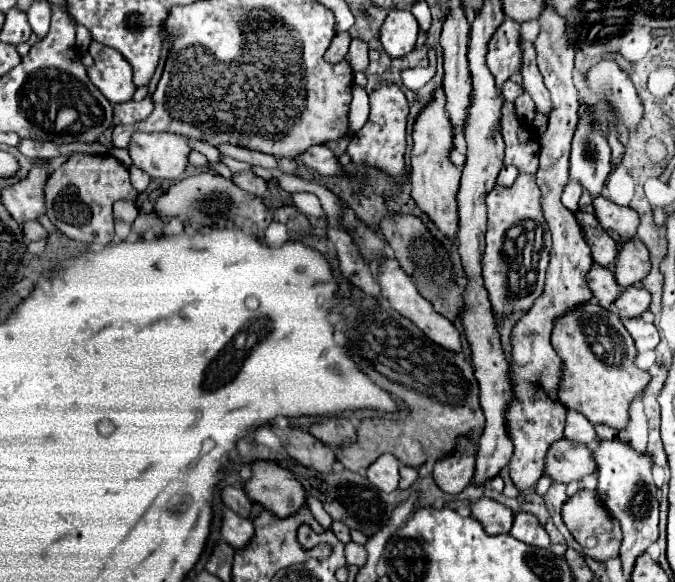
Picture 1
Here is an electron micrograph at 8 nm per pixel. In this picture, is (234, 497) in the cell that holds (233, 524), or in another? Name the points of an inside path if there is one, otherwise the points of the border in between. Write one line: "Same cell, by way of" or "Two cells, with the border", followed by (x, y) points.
Two cells, with the border (226, 508), (233, 510), (234, 512), (236, 512), (236, 514), (239, 514), (244, 518), (249, 518)

